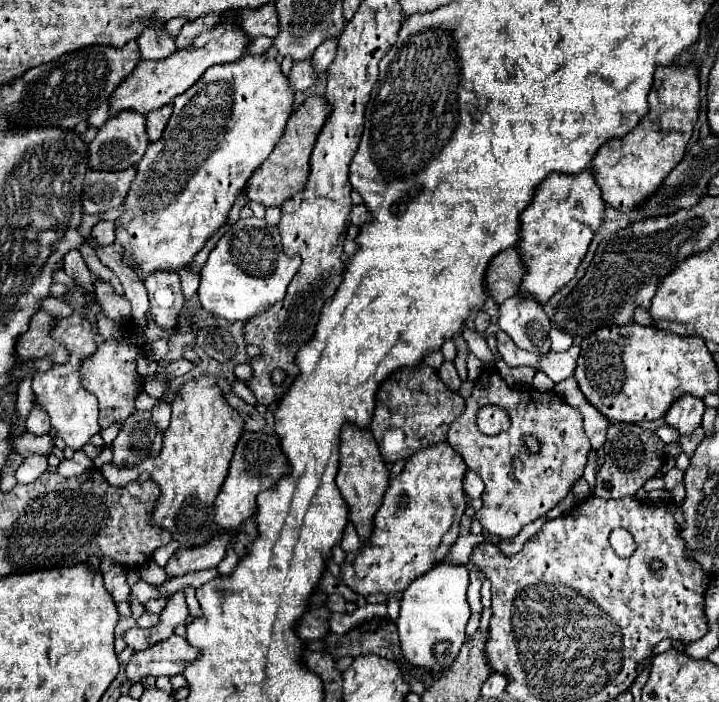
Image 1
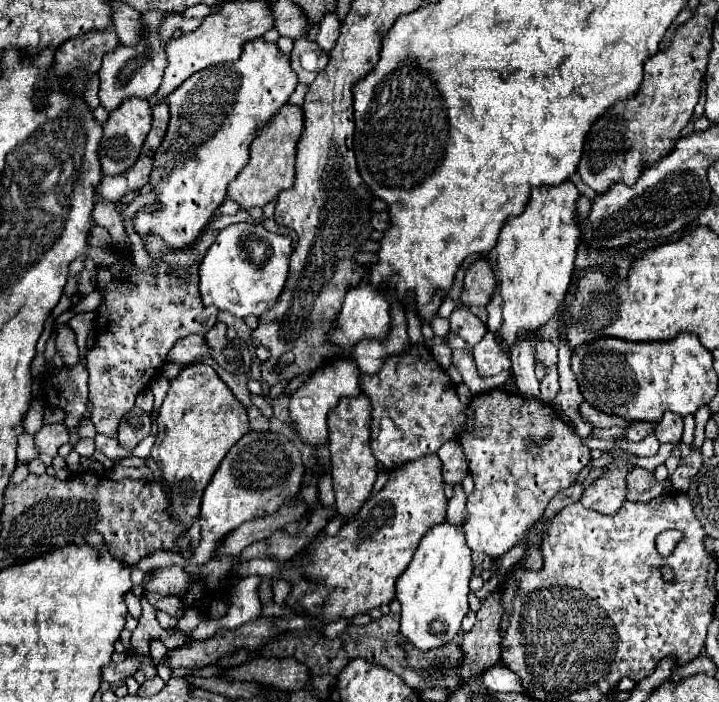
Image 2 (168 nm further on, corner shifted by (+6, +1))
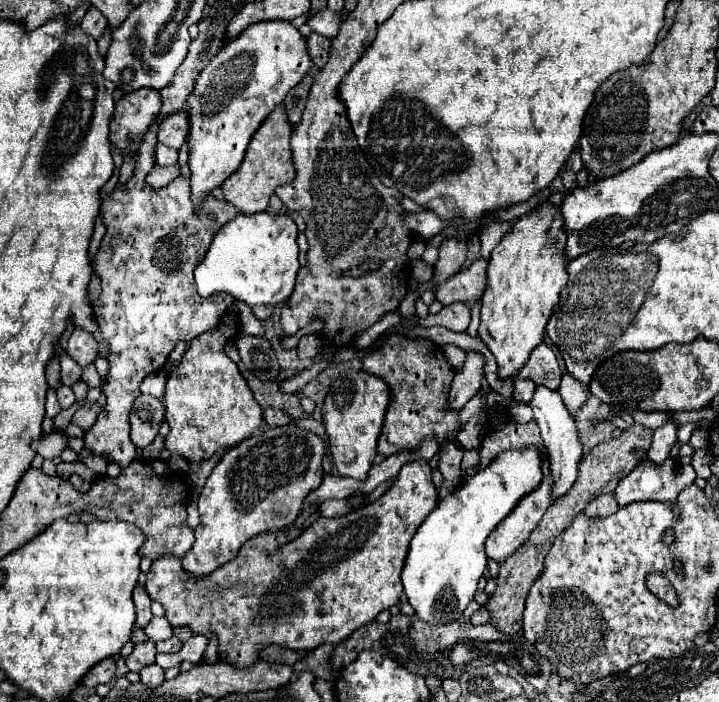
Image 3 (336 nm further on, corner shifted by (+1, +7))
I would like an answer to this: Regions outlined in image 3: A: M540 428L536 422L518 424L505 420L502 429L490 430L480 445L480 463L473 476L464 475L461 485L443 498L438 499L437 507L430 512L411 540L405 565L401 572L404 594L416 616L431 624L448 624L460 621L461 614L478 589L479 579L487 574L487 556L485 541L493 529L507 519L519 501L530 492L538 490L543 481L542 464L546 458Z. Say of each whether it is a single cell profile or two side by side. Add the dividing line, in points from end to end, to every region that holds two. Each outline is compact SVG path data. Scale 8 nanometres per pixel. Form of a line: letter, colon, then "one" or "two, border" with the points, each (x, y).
A: two, border (542, 450), (536, 445), (507, 448), (498, 453), (485, 466), (477, 466)

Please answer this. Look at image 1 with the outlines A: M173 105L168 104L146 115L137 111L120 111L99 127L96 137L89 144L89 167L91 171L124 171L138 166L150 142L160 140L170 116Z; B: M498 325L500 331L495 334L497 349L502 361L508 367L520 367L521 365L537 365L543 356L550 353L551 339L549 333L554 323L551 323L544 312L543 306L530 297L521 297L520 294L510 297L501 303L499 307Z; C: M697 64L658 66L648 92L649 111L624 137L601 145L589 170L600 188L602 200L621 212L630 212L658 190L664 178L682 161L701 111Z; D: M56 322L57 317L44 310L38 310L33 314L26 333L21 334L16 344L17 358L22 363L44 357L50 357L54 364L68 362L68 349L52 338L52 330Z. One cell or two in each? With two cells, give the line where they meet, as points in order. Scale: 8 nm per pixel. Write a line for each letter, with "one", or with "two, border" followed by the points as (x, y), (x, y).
A: two, border (146, 115), (146, 134), (151, 141)
B: two, border (501, 330), (519, 348), (539, 353), (542, 356)
C: one
D: one

